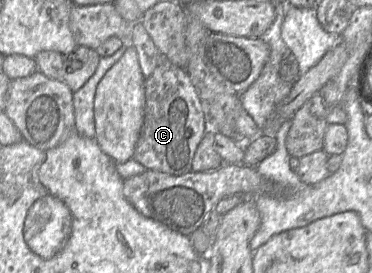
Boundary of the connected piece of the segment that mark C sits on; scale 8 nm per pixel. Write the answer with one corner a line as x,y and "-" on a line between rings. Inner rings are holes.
141,22
134,23
130,39
138,53
146,98
144,121
132,158
147,170
174,176
189,173
197,147
209,129
200,97
187,71
161,53

